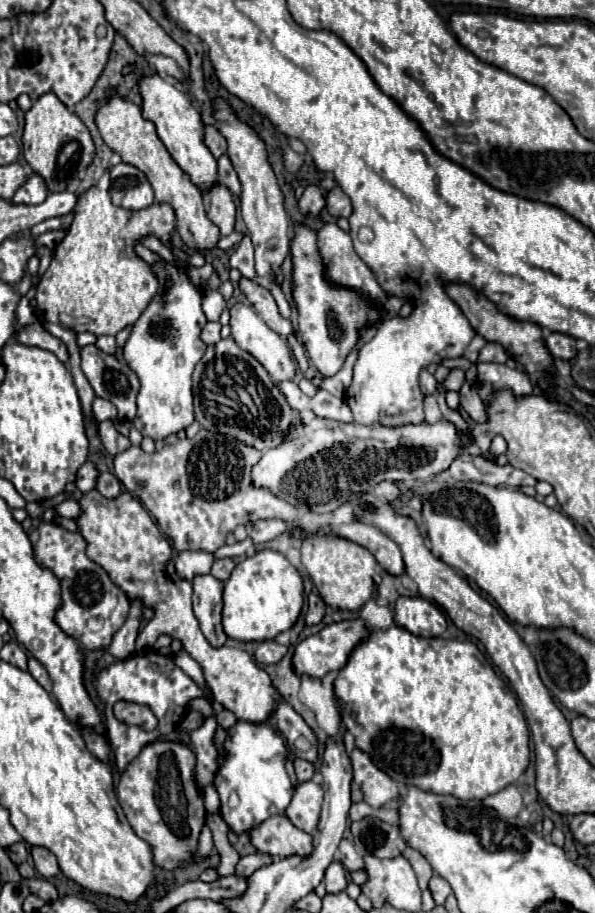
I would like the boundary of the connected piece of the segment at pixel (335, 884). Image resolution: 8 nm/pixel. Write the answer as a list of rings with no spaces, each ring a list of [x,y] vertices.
[[[333,860],[329,864],[329,868],[325,870],[325,884],[327,884],[329,894],[339,894],[339,892],[343,892],[347,888],[343,866],[337,860]]]

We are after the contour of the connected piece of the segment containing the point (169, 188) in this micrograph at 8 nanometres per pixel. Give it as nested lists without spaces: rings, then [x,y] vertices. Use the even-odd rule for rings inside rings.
[[[113,96],[113,100],[109,100],[109,104],[105,108],[99,108],[95,122],[97,122],[97,128],[99,128],[105,144],[113,152],[117,152],[123,162],[139,168],[147,176],[149,184],[153,186],[155,200],[159,204],[163,204],[163,202],[171,204],[171,208],[175,210],[175,218],[177,218],[177,232],[179,232],[181,240],[185,242],[185,246],[193,248],[197,252],[213,250],[221,238],[221,232],[205,214],[201,190],[191,182],[189,174],[183,172],[177,166],[177,162],[171,158],[171,154],[159,140],[153,122],[149,122],[141,116],[141,108],[133,102],[125,102],[121,96]]]

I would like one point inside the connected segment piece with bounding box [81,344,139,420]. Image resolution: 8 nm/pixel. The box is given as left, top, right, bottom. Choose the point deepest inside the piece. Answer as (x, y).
(113, 380)

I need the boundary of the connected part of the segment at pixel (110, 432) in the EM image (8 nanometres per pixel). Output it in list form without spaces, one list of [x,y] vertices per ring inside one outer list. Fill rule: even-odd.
[[[95,422],[95,424],[97,424],[97,436],[99,436],[101,444],[105,446],[105,450],[107,450],[111,456],[115,456],[117,452],[123,452],[125,448],[131,446],[129,438],[121,436],[121,434],[115,430],[113,422]]]

